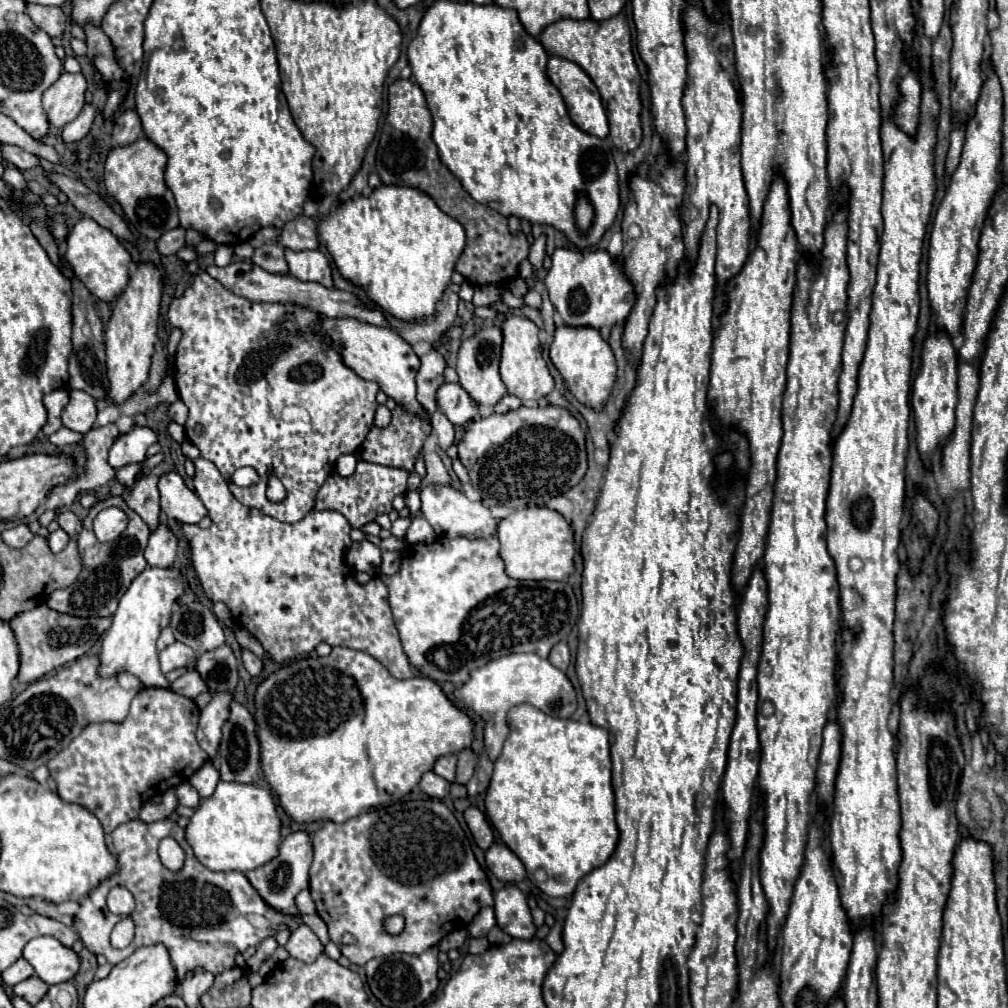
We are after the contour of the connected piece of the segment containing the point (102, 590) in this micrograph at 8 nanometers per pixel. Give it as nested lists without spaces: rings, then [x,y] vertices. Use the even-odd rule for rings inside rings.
[[[111,497],[107,501],[101,501],[101,503],[93,505],[89,515],[83,519],[83,529],[81,529],[79,539],[77,539],[79,555],[81,555],[81,561],[83,561],[83,571],[71,587],[53,591],[47,599],[47,605],[51,609],[59,611],[59,613],[67,613],[67,615],[73,615],[73,617],[85,617],[85,619],[87,617],[111,617],[117,609],[117,603],[119,603],[121,595],[127,591],[131,581],[147,567],[147,561],[143,557],[147,539],[149,539],[149,529],[145,525],[145,521],[135,511],[131,511],[121,497]],[[105,507],[123,509],[129,517],[129,525],[121,533],[119,539],[109,541],[109,543],[99,543],[97,537],[93,535],[91,523],[93,523],[95,515]]]

